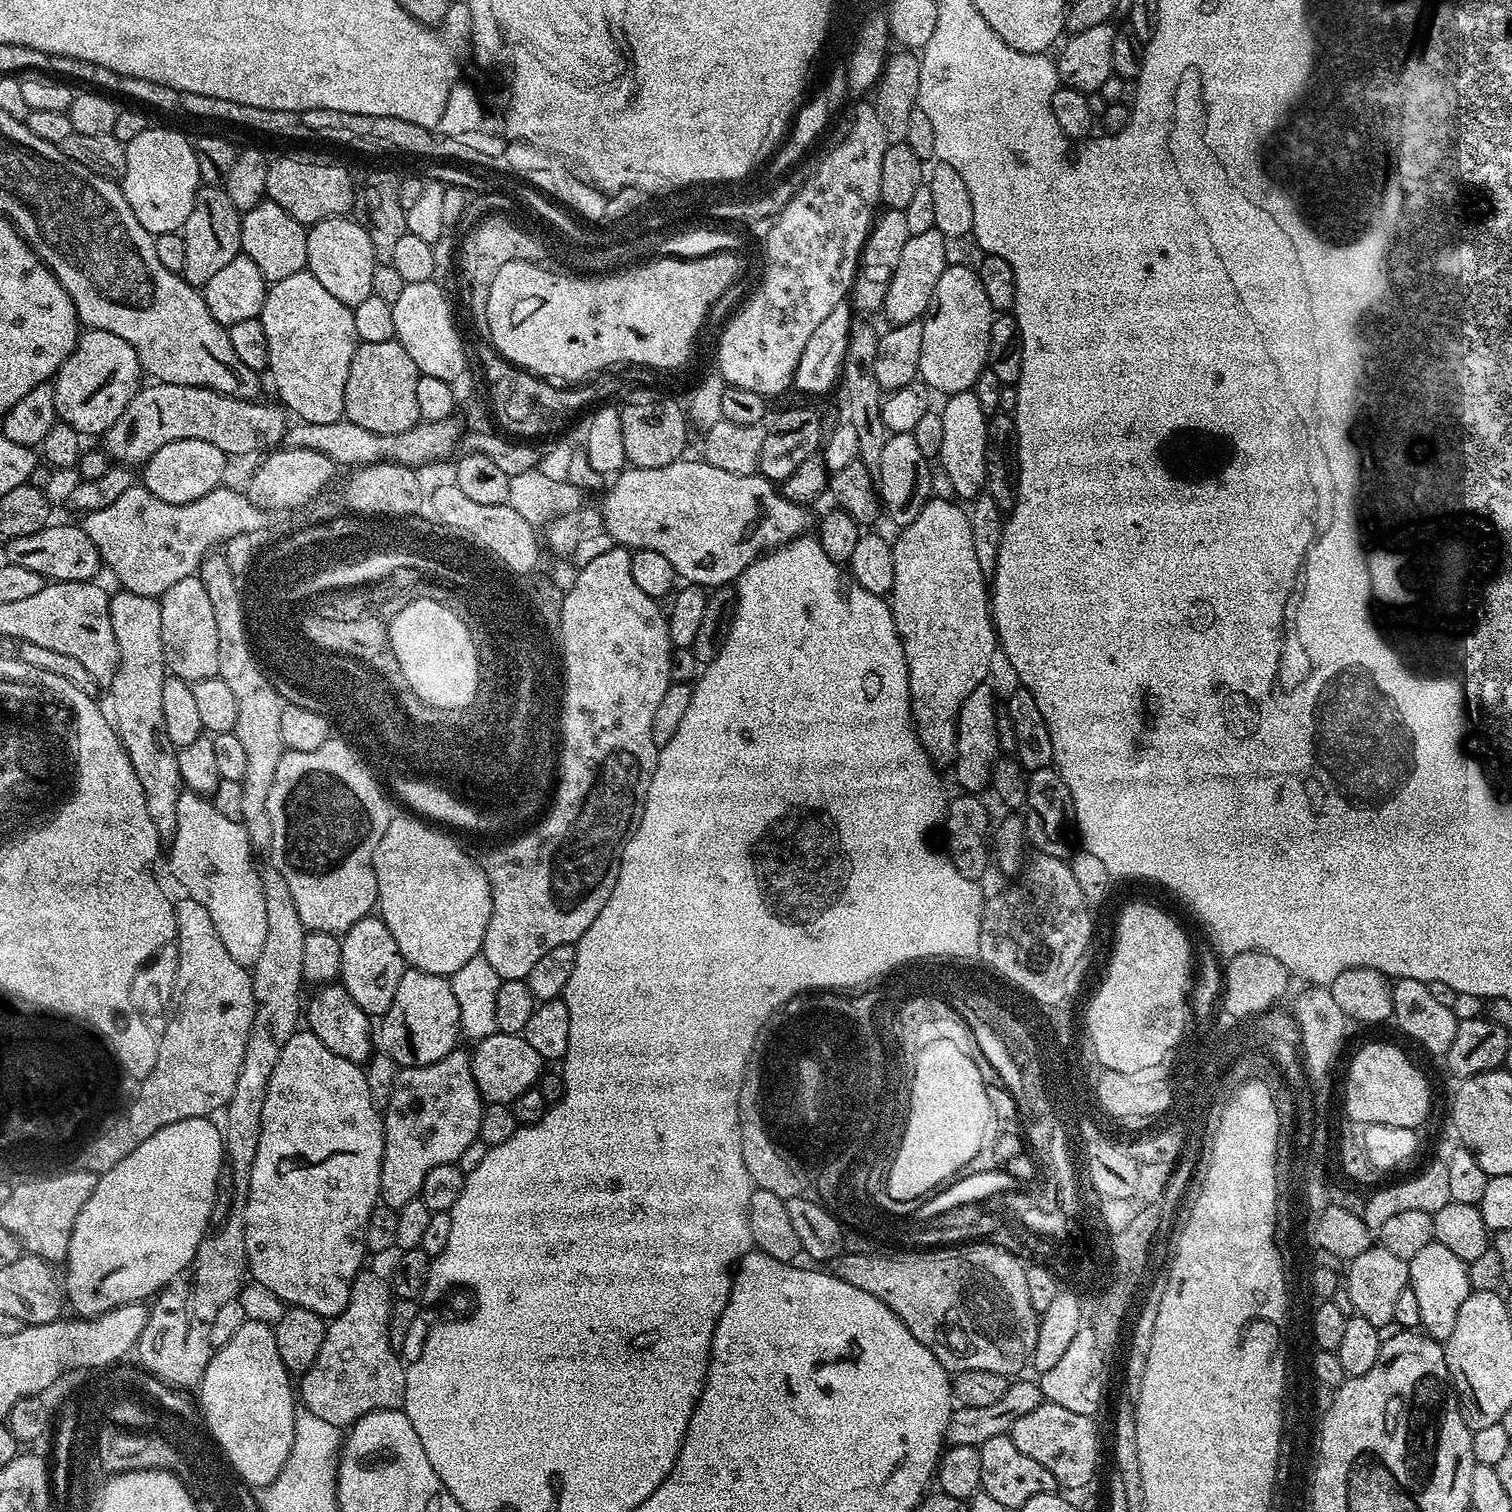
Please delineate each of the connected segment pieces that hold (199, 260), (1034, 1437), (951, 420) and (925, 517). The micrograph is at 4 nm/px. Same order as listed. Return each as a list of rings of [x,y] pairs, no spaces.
[[[203,185],[196,194],[194,206],[182,229],[185,243],[183,277],[192,287],[202,288],[218,271],[238,256],[241,246],[241,213],[223,187]]]
[[[1045,1402],[1030,1410],[1030,1414],[1022,1414],[1022,1418],[1014,1422],[1010,1435],[1022,1454],[1034,1458],[1034,1462],[1046,1466],[1046,1470],[1054,1474],[1061,1489],[1079,1490],[1089,1487],[1096,1476],[1096,1463],[1100,1460],[1100,1436],[1096,1433],[1096,1422],[1086,1414],[1073,1414],[1063,1406]]]
[[[975,391],[953,392],[945,400],[948,401],[945,402],[944,408],[939,409],[942,418],[942,450],[938,464],[950,477],[957,497],[961,501],[971,502],[986,488],[988,416],[982,410],[982,402],[978,402]]]
[[[930,498],[926,506],[922,506],[918,518],[899,529],[900,537],[892,544],[894,586],[890,593],[890,607],[908,667],[912,722],[916,726],[916,737],[937,766],[951,765],[955,761],[958,714],[962,710],[962,702],[966,702],[966,694],[970,694],[974,686],[989,679],[992,659],[998,656],[996,628],[992,625],[990,611],[990,588],[974,554],[970,518],[967,511],[959,506],[956,500]]]

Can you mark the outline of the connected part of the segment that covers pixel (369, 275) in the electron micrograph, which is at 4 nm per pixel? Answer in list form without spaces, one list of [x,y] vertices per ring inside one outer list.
[[[347,215],[326,218],[308,228],[306,242],[307,271],[311,272],[329,294],[334,294],[338,302],[354,306],[372,295],[374,270],[378,263],[370,234],[354,218]]]

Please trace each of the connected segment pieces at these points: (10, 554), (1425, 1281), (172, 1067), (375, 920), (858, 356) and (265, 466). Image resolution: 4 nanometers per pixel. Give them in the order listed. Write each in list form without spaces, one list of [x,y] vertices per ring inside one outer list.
[[[49,523],[48,527],[38,530],[38,534],[26,534],[22,538],[14,538],[3,546],[3,559],[14,566],[26,566],[28,570],[38,570],[48,582],[65,580],[93,581],[102,569],[99,550],[94,542],[85,534],[81,525]]]
[[[1438,1243],[1426,1245],[1408,1261],[1408,1286],[1414,1290],[1420,1311],[1420,1328],[1425,1336],[1441,1342],[1448,1340],[1458,1319],[1458,1309],[1469,1294],[1468,1266],[1446,1246]]]
[[[189,898],[176,900],[177,958],[174,1008],[180,1013],[164,1028],[154,1070],[139,1081],[134,1107],[125,1121],[118,1120],[116,1129],[88,1147],[84,1156],[122,1156],[138,1150],[150,1134],[158,1134],[174,1122],[186,1118],[208,1118],[227,1108],[238,1070],[242,1070],[242,1054],[250,1038],[256,999],[252,974],[230,956],[214,928],[210,913]]]
[[[379,915],[364,916],[350,930],[343,933],[340,942],[339,983],[344,985],[350,998],[362,1006],[362,1010],[370,1018],[382,1018],[386,1010],[390,1010],[390,1002],[394,1002],[394,990],[398,990],[398,982],[402,982],[402,974],[406,965],[398,950],[398,942],[394,942],[394,934],[380,919]]]
[[[857,323],[853,327],[851,338],[848,339],[846,358],[843,360],[843,370],[834,394],[839,416],[837,419],[858,431],[857,459],[860,459],[870,470],[874,478],[879,477],[882,449],[888,437],[887,428],[881,420],[882,389],[878,386],[878,380],[874,375],[874,358],[877,357],[878,340],[878,330],[872,325]]]
[[[284,446],[269,451],[261,460],[264,461],[257,466],[252,481],[246,487],[246,495],[254,501],[256,507],[263,508],[269,514],[292,512],[295,508],[307,509],[319,493],[332,484],[332,460],[326,454],[318,454],[318,450]]]

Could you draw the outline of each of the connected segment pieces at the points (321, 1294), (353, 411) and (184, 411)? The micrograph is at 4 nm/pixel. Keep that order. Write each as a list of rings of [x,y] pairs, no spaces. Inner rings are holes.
[[[307,1030],[296,1031],[282,1049],[282,1055],[278,1057],[278,1066],[274,1066],[274,1074],[270,1074],[270,1086],[266,1086],[266,1102],[262,1106],[262,1134],[258,1138],[258,1154],[254,1154],[248,1200],[244,1203],[246,1254],[251,1279],[270,1289],[285,1305],[305,1308],[325,1318],[342,1314],[342,1310],[346,1310],[346,1302],[350,1302],[352,1281],[362,1270],[363,1264],[360,1263],[363,1262],[364,1256],[366,1257],[364,1227],[380,1200],[383,1153],[384,1121],[382,1112],[375,1109],[371,1102],[365,1069],[346,1058],[338,1058],[334,1050],[326,1050],[324,1043],[314,1033]]]
[[[396,339],[357,343],[356,353],[350,362],[350,374],[346,378],[343,419],[374,434],[402,434],[410,430],[421,423],[417,401],[420,376],[418,366],[414,366],[414,358],[406,354]]]
[[[152,382],[141,387],[122,417],[105,432],[102,446],[109,457],[124,466],[143,466],[162,446],[179,440],[210,442],[229,458],[267,453],[284,439],[289,417],[279,403],[263,404],[263,399],[239,400],[209,388]]]

